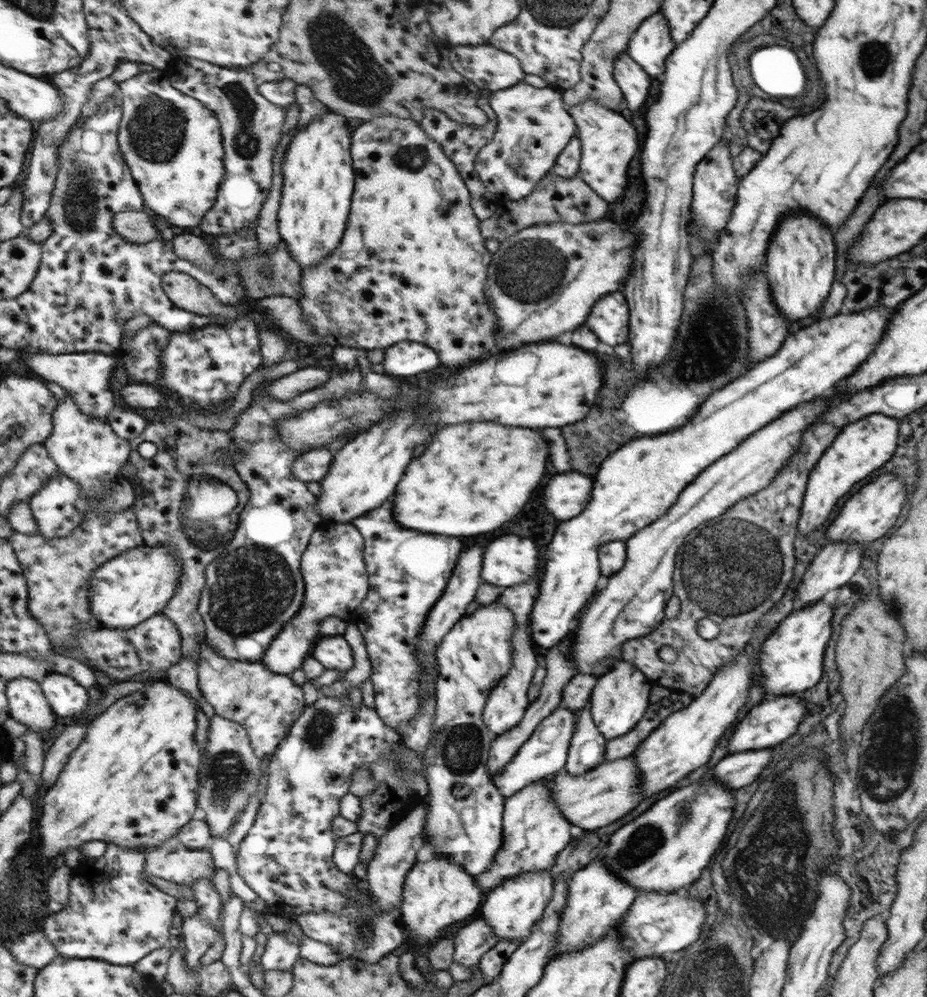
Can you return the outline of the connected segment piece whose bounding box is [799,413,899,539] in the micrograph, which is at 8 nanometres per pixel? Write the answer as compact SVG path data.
M886 413L864 416L854 424L848 424L844 432L836 436L836 442L824 452L820 462L811 470L807 480L807 491L803 497L802 518L799 520L801 539L809 536L814 528L824 524L832 510L836 510L838 500L860 480L882 468L896 450L899 422Z

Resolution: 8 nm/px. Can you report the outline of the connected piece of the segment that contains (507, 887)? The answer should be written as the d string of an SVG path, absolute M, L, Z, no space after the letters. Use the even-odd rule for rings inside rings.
M549 870L522 873L484 895L486 902L480 908L481 918L491 925L499 940L516 940L518 944L530 938L535 924L543 919L554 890L555 884Z

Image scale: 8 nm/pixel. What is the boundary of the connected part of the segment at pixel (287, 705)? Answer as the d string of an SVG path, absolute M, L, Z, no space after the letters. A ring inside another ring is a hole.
M204 644L199 664L201 689L205 699L220 716L242 723L251 733L253 747L260 758L274 755L287 738L288 724L304 714L306 694L302 685L296 684L292 675L272 672L265 661L230 660Z

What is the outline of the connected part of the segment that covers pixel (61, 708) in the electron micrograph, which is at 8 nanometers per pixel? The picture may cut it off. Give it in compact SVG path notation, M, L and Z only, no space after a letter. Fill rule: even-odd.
M52 672L43 682L43 689L55 712L62 717L76 717L92 703L89 688L73 676Z

